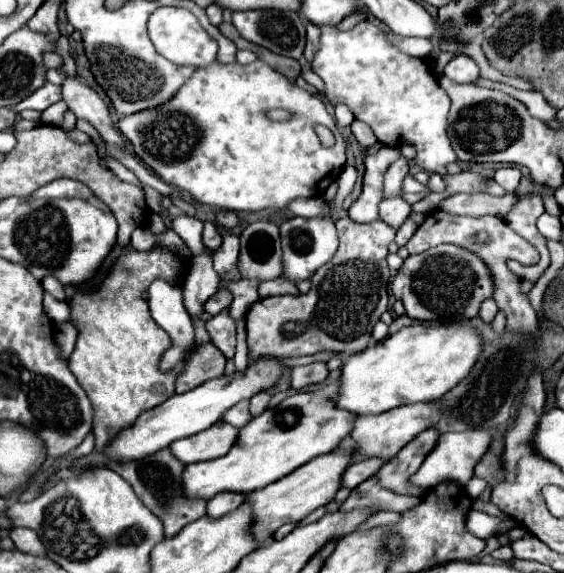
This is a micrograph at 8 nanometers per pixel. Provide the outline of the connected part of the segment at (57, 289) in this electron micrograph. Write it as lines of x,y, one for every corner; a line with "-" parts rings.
47,275
47,277
43,277
43,289
47,291
47,293
51,293
55,299
59,299
59,301
65,301
65,291
63,291
63,285
53,277
53,275

